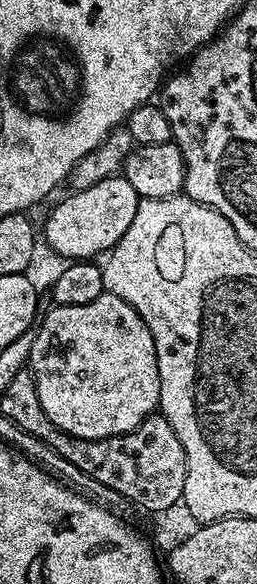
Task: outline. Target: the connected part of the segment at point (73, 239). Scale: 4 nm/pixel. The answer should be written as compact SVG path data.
M125 174L109 175L88 189L71 190L69 194L51 209L46 219L44 242L67 261L90 261L98 257L94 255L102 257L113 251L120 237L128 233L128 225L136 218L140 202Z

